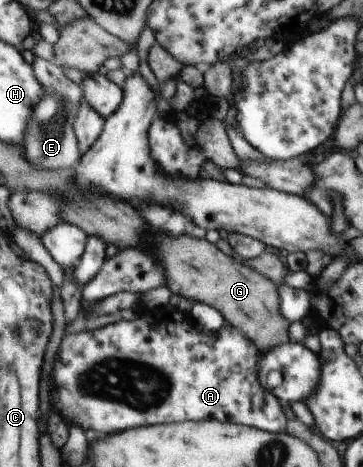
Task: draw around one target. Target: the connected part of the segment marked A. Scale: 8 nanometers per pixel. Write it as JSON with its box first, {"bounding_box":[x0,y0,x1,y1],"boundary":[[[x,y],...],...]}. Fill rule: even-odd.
{"bounding_box":[48,307,288,433],"boundary":[[[160,307],[152,311],[142,311],[131,320],[121,319],[95,330],[63,334],[56,361],[48,371],[52,371],[48,379],[54,383],[52,405],[58,413],[64,409],[68,417],[82,417],[84,413],[84,419],[66,419],[66,423],[80,423],[80,429],[90,429],[98,433],[114,433],[128,427],[186,419],[218,419],[228,423],[242,423],[270,433],[284,432],[288,420],[282,412],[282,401],[273,392],[263,388],[257,379],[258,357],[259,353],[248,337],[227,323],[212,334],[202,333],[194,327],[189,316],[184,317],[182,312],[176,313],[176,309]],[[144,403],[150,403],[154,413],[132,411],[132,407],[144,407]]]}

